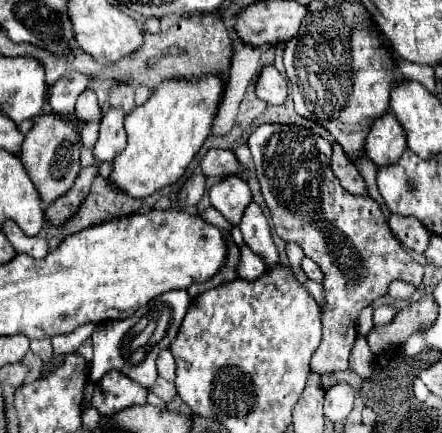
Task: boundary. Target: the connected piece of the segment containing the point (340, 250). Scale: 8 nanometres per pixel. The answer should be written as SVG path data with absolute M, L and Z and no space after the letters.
M262 124L262 126L258 126L258 128L250 134L250 138L248 138L248 148L250 148L252 158L254 158L256 178L258 178L258 182L260 182L260 190L262 190L264 202L266 202L270 214L272 214L272 222L274 222L276 234L278 234L282 240L286 240L286 242L298 242L298 244L302 246L302 250L304 250L304 254L306 254L308 258L312 258L312 260L320 266L320 270L324 272L324 280L322 280L322 286L324 286L324 302L326 302L326 304L324 304L324 310L322 310L324 334L322 334L322 342L320 342L318 350L312 354L312 364L310 364L310 366L312 366L312 372L316 372L316 374L326 374L326 372L346 370L346 368L349 367L348 360L350 350L352 350L352 346L354 346L354 342L356 342L356 338L358 338L358 332L356 332L356 320L358 320L360 310L362 310L364 306L372 304L374 300L382 298L382 296L388 292L388 284L390 284L392 280L404 280L404 282L410 282L412 286L418 286L418 284L422 282L424 268L422 268L418 262L414 262L414 260L410 258L410 254L408 254L408 252L400 246L400 242L394 238L394 234L390 232L390 228L388 228L388 224L386 224L386 220L384 220L384 214L382 214L380 206L378 206L372 198L368 198L368 196L354 196L354 194L346 192L346 190L338 184L338 178L334 178L334 174L330 172L330 148L332 148L332 144L330 144L328 140L324 140L324 138L320 138L320 136L314 136L314 134L310 134L310 132L298 130L296 126Z

